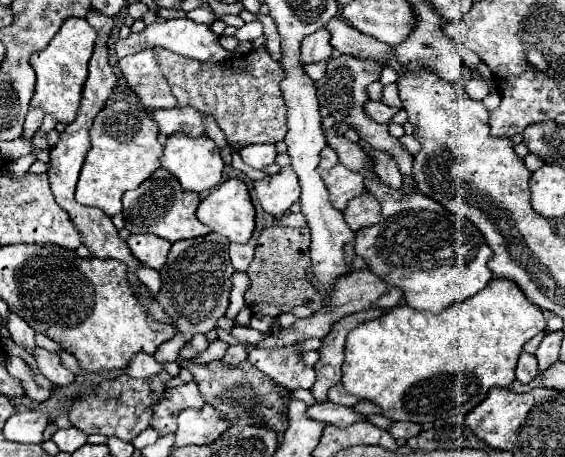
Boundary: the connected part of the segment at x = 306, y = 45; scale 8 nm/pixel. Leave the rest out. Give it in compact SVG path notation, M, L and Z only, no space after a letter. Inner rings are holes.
M320 28L320 30L312 32L308 38L304 38L300 44L300 54L302 54L300 56L302 64L326 60L332 54L332 46L328 42L328 30Z

